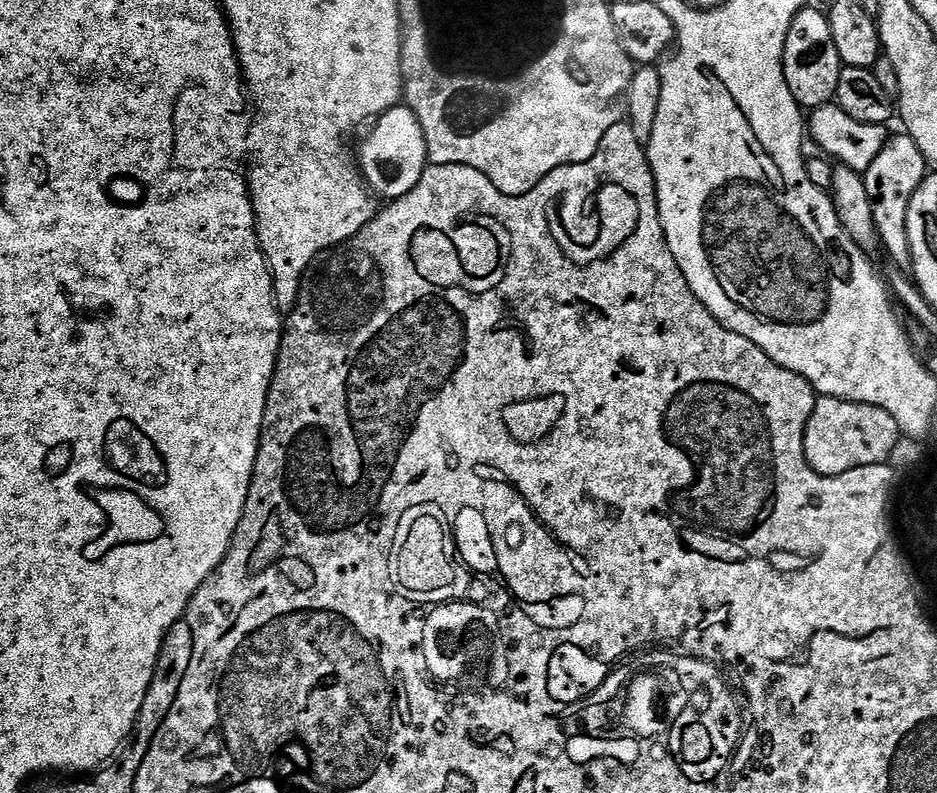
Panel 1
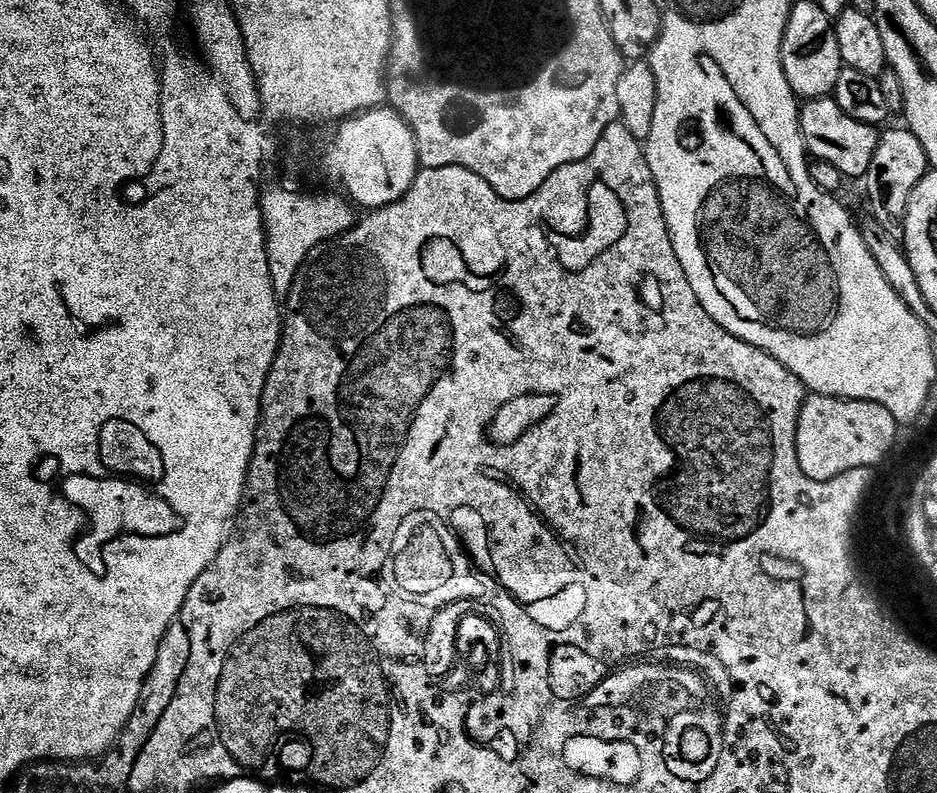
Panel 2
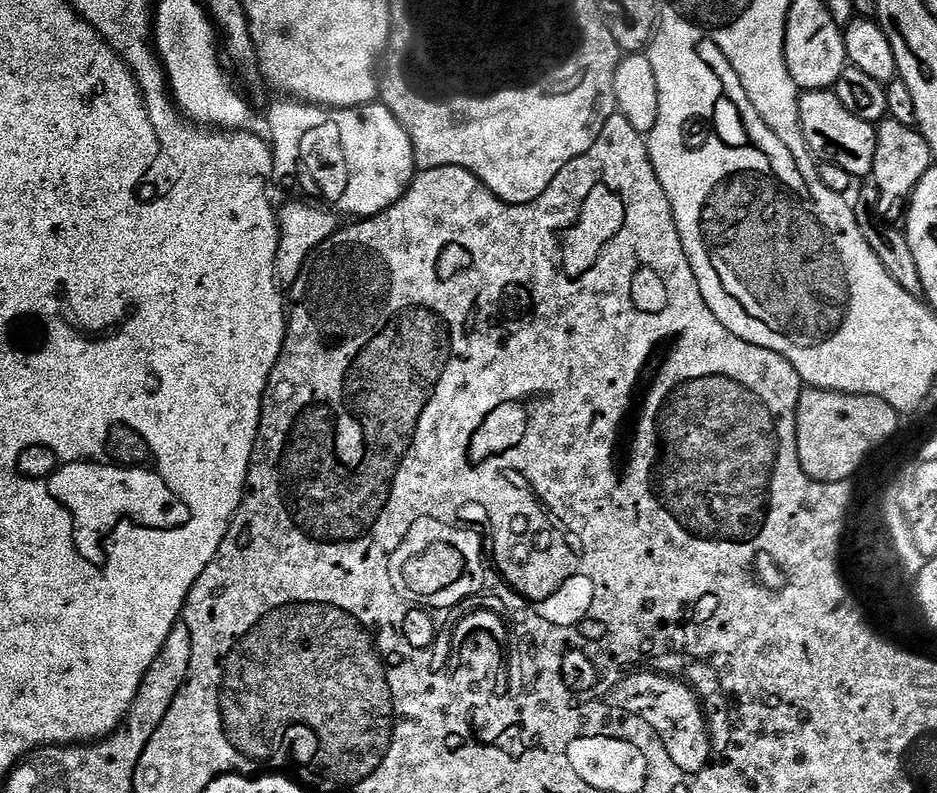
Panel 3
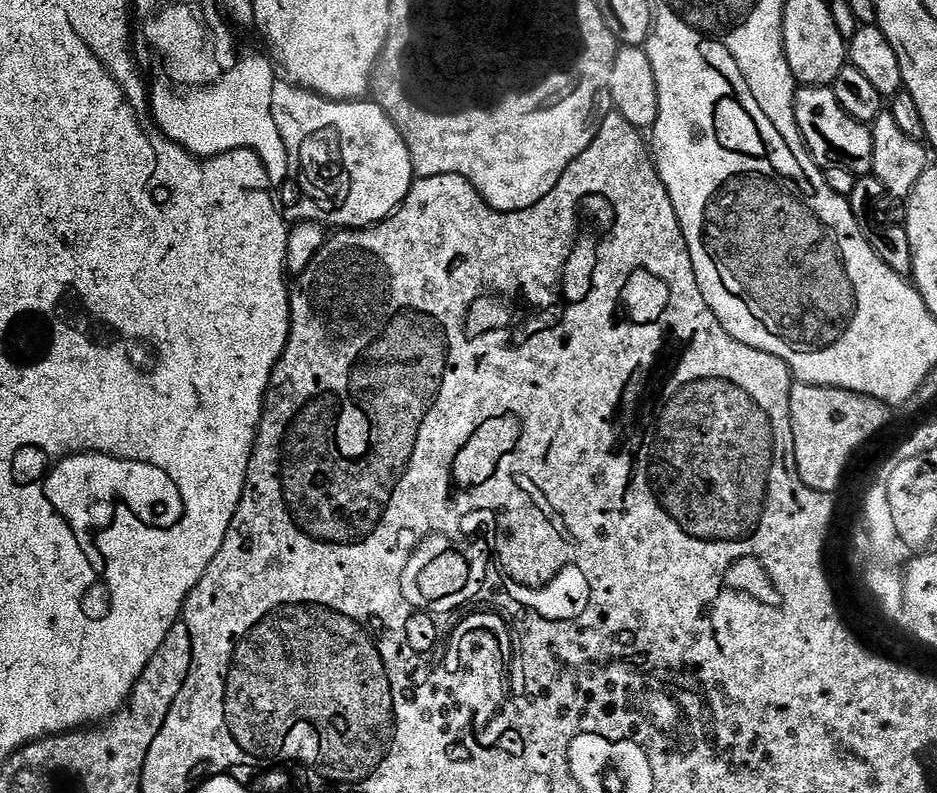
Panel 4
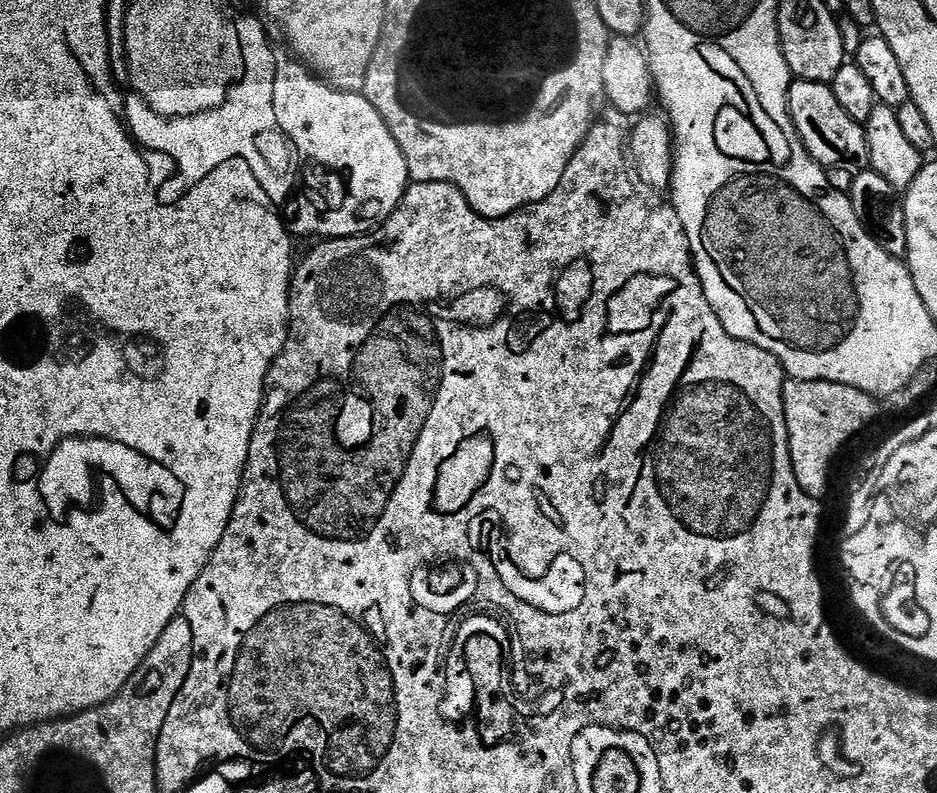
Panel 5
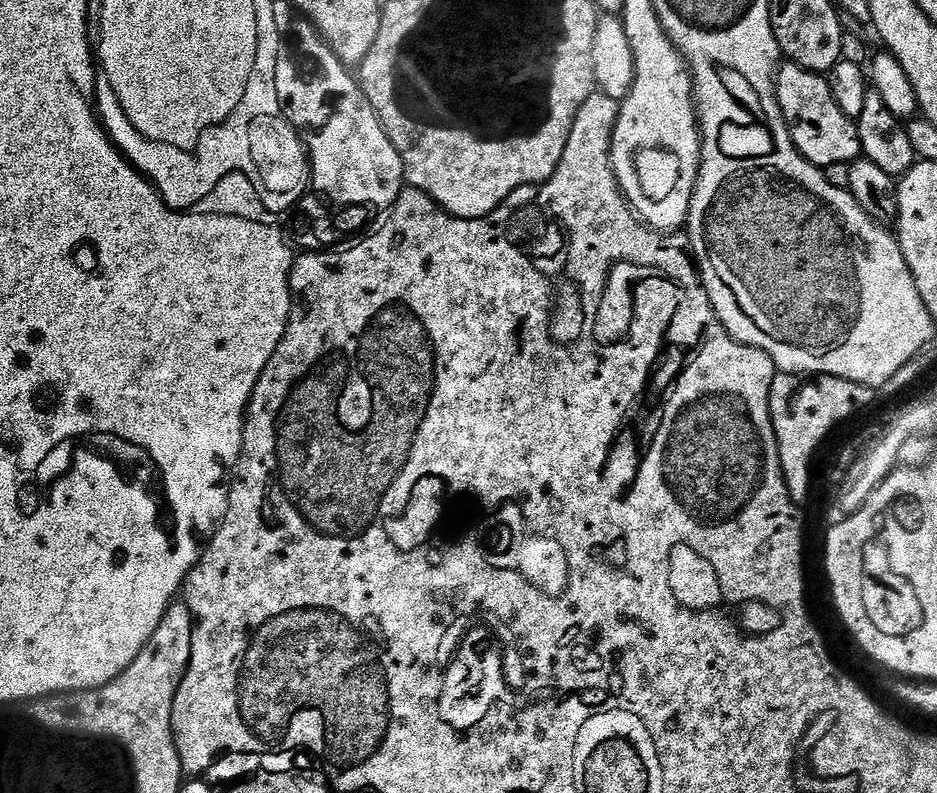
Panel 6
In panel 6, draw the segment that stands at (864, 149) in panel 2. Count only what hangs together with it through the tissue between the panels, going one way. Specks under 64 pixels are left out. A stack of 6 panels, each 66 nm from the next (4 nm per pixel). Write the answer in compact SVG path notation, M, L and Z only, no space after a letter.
M785 63L779 69L776 78L776 100L780 103L784 120L788 123L794 146L811 164L815 164L817 168L823 170L835 164L851 165L861 159L859 127L849 116L842 114L838 102L834 102L831 83L821 73L806 72L797 64Z

